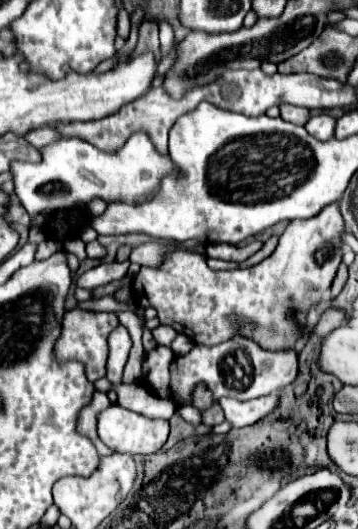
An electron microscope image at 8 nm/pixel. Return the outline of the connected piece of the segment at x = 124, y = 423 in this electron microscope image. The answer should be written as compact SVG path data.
M117 404L99 414L99 438L115 452L125 454L153 454L169 436L169 422L161 418L147 418L143 414L125 410Z

